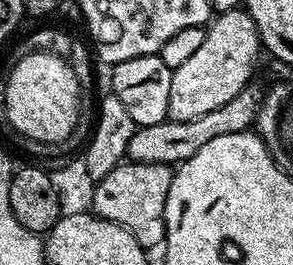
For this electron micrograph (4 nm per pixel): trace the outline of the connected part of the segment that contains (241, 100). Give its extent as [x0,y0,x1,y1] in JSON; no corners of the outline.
[127,80,265,167]

